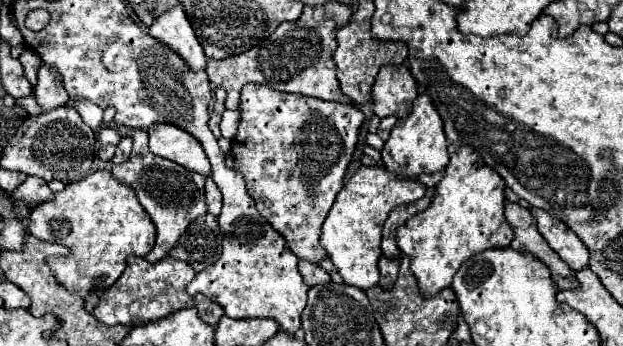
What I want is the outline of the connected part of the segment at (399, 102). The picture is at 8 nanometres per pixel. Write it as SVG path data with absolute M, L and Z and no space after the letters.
M383 65L373 87L371 105L377 117L407 117L417 99L417 83L405 65Z

